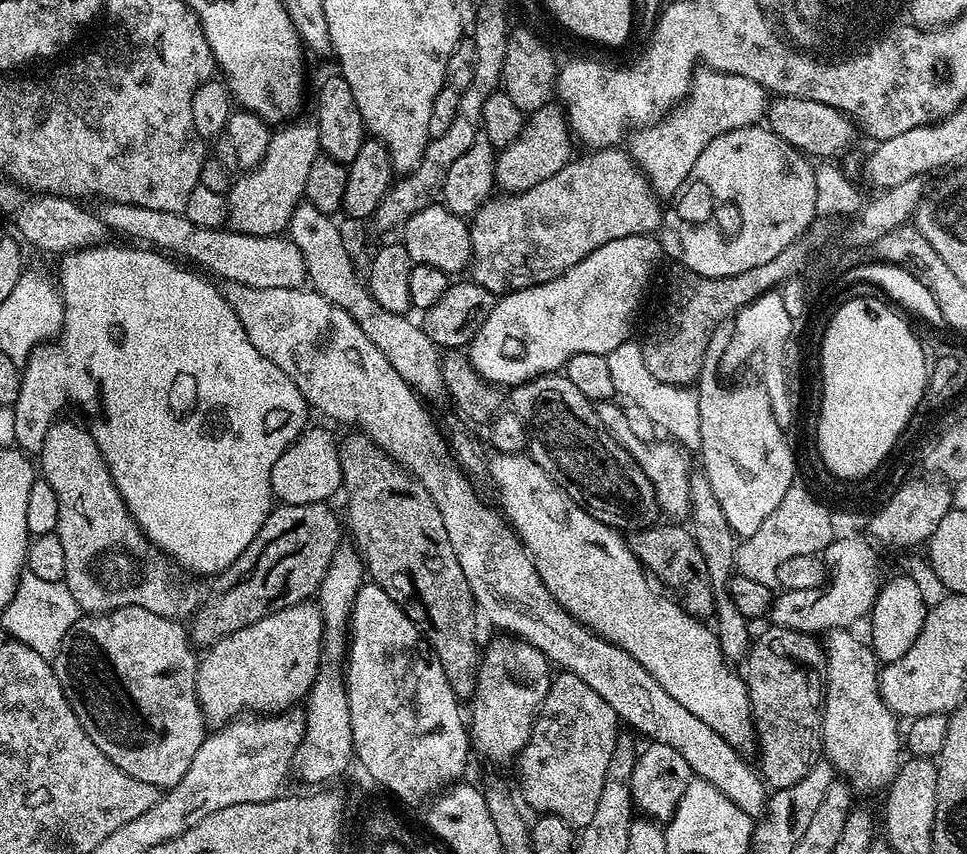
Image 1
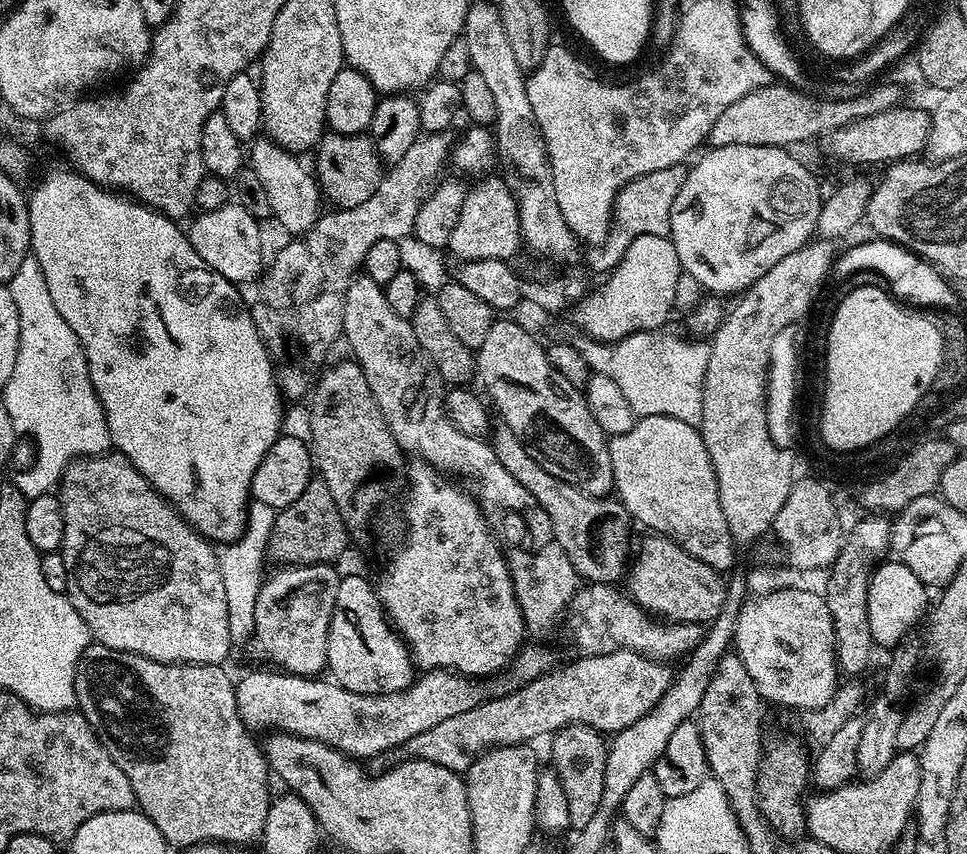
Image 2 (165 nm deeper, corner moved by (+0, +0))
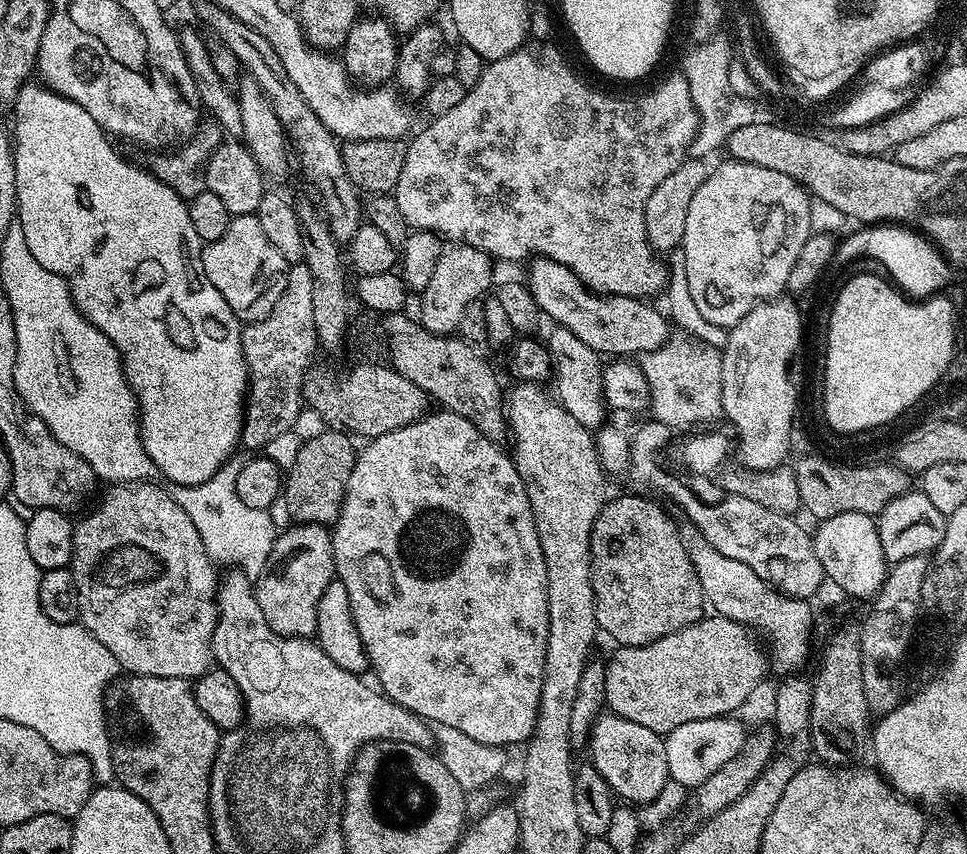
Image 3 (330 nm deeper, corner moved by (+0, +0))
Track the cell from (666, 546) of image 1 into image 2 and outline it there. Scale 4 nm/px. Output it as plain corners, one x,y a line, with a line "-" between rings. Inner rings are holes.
500,422
493,427
490,443
494,454
498,454
498,462
502,462
502,466
506,466
506,470
510,470
510,474
514,474
514,478
518,478
518,482
522,482
522,486
526,486
530,494
534,494
534,502
542,506
542,510
550,518
554,538
569,555
579,579
588,584
615,585
623,581
630,567
630,517
619,499
591,496
570,486
570,482
562,482
562,478
554,478
554,474
538,466
518,435
506,424

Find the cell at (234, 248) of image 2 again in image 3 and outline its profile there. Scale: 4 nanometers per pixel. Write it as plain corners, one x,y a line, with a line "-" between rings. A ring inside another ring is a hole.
254,214
233,216
222,238
204,244
202,266
214,290
218,290
222,298
226,298
226,302
242,322
267,318
274,306
278,306
278,298
282,298
288,285
289,262
282,258
282,254
278,254
278,249
272,245
270,238
266,238

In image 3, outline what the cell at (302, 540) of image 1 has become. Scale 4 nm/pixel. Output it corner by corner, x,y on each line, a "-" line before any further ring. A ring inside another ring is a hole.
323,430
312,436
296,452
292,469
287,469
282,489
282,504
288,507
291,518
298,524
335,525
346,498
350,474
358,455
357,445
347,432

